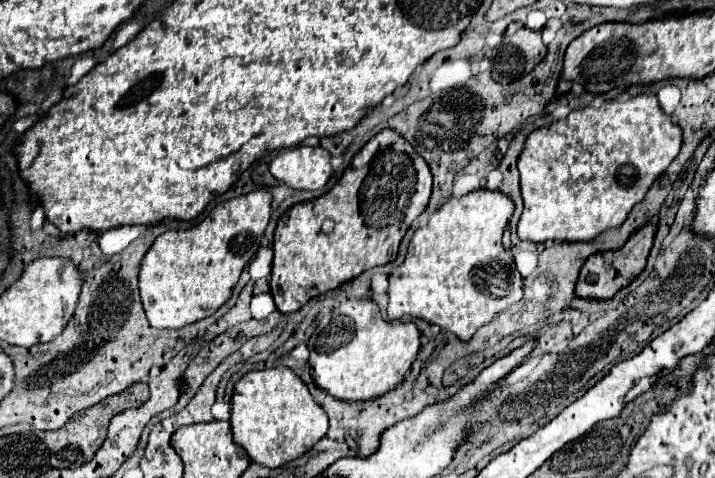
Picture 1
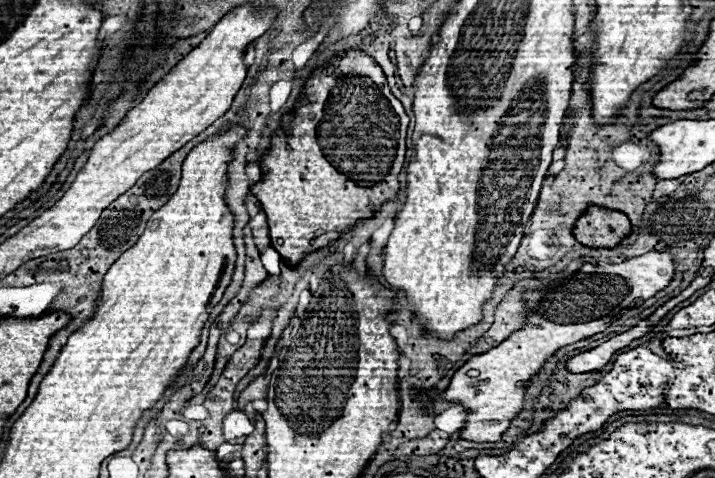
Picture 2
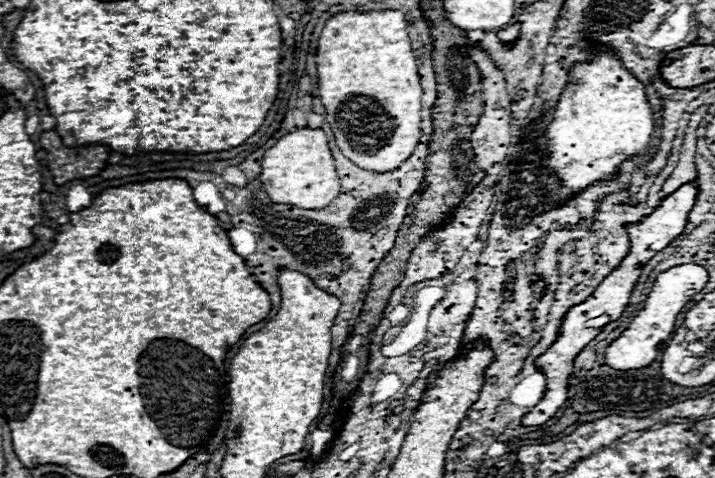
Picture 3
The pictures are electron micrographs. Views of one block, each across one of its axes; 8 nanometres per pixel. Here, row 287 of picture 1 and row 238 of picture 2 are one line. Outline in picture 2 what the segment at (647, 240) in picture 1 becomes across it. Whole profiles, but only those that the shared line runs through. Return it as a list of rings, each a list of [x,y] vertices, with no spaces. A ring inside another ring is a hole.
[[[588,206],[574,226],[576,240],[590,248],[614,248],[630,232],[632,224],[626,214],[600,206]]]

